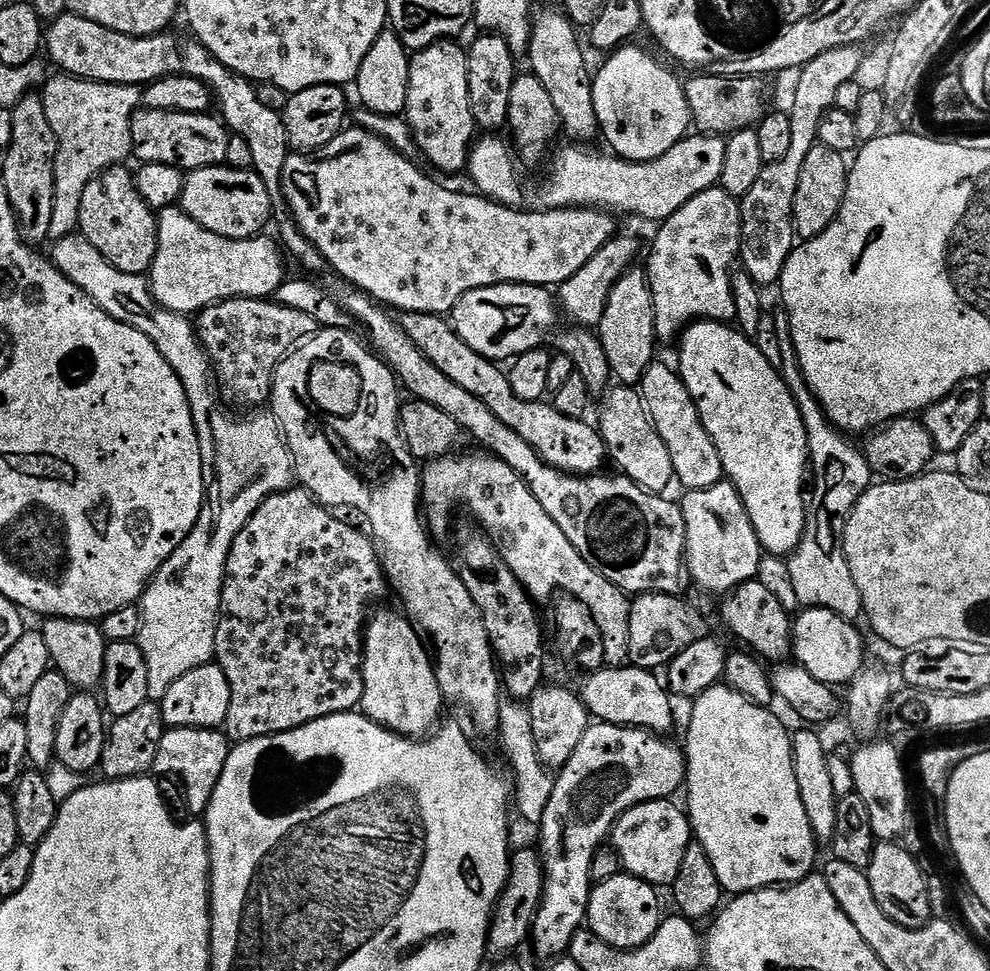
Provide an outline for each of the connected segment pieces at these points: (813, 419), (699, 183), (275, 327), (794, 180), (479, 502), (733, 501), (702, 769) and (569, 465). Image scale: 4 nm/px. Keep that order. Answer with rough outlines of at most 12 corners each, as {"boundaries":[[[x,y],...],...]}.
{"boundaries":[[[774,320],[780,375],[806,426],[808,513],[787,557],[804,608],[861,619],[844,527],[872,487],[863,451],[828,422]],[[725,137],[657,160],[568,146],[535,207],[668,220],[719,185]],[[272,298],[194,323],[223,399],[269,403],[280,361],[321,329]],[[859,47],[799,69],[786,158],[739,201],[743,271],[775,285],[798,237],[794,194]],[[487,451],[423,465],[429,533],[465,504],[533,601],[578,598],[627,665],[629,593]],[[736,487],[683,495],[691,583],[727,594],[761,575]],[[695,697],[686,811],[728,894],[813,875],[789,729]],[[443,315],[398,323],[450,382],[486,402],[550,466],[590,476],[608,448],[595,423],[514,394],[497,361]]]}

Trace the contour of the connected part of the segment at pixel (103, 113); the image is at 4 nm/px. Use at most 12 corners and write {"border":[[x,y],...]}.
{"border":[[49,75],[53,241],[82,190],[132,156],[137,86]]}

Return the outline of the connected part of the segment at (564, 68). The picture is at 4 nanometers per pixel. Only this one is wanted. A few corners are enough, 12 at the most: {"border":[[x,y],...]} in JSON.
{"border":[[563,11],[535,13],[526,59],[572,142],[600,136],[592,76]]}

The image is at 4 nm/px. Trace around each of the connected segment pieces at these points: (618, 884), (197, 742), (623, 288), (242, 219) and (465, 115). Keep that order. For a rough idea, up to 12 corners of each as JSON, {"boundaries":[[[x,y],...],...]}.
{"boundaries":[[[621,874],[592,889],[587,927],[615,948],[660,929],[653,885]],[[168,728],[152,772],[175,811],[207,813],[230,741]],[[643,271],[620,276],[598,337],[609,373],[639,385],[658,347]],[[193,168],[178,206],[222,238],[273,219],[266,182],[247,168]],[[467,51],[409,59],[404,112],[419,155],[461,172],[478,129]]]}

